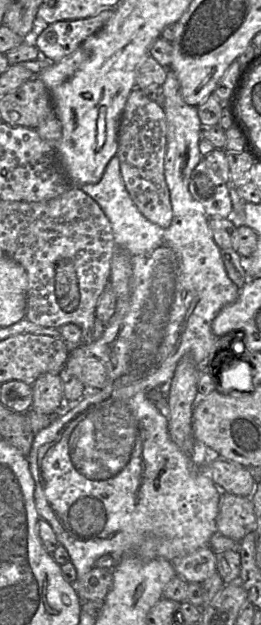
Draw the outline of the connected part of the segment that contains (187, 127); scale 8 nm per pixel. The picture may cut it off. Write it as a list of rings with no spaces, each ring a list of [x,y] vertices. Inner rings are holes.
[[[168,70],[165,83],[162,85],[165,102],[163,105],[167,123],[167,152],[165,156],[164,172],[166,184],[170,192],[173,217],[170,225],[166,228],[149,221],[138,209],[129,192],[126,189],[121,175],[119,157],[114,156],[108,163],[102,179],[96,184],[85,184],[80,188],[87,195],[92,197],[101,207],[109,219],[114,234],[114,241],[117,247],[125,249],[131,257],[132,277],[130,291],[127,297],[117,299],[115,313],[105,324],[105,329],[99,339],[91,343],[80,344],[96,356],[107,370],[107,381],[102,388],[86,388],[82,397],[75,403],[65,403],[59,410],[58,416],[44,429],[35,434],[31,450],[28,454],[28,463],[31,475],[34,479],[34,500],[39,516],[46,520],[54,530],[59,544],[63,545],[69,553],[70,562],[77,572],[77,579],[82,578],[93,567],[96,560],[109,554],[116,560],[116,564],[125,556],[136,556],[141,559],[151,560],[165,558],[170,562],[176,558],[185,556],[202,547],[209,547],[212,535],[217,532],[216,517],[219,511],[219,500],[221,490],[211,479],[205,467],[196,465],[189,453],[183,452],[172,440],[168,419],[148,398],[148,392],[162,384],[169,382],[175,372],[178,363],[183,358],[190,358],[194,364],[199,365],[211,352],[220,336],[213,334],[211,324],[219,311],[225,306],[233,303],[239,296],[240,288],[229,278],[221,256],[221,249],[215,243],[212,231],[208,223],[203,206],[196,201],[189,191],[189,181],[193,170],[204,159],[200,152],[200,141],[203,138],[203,125],[200,121],[198,108],[188,105],[182,97],[181,88],[172,88],[173,70]]]

